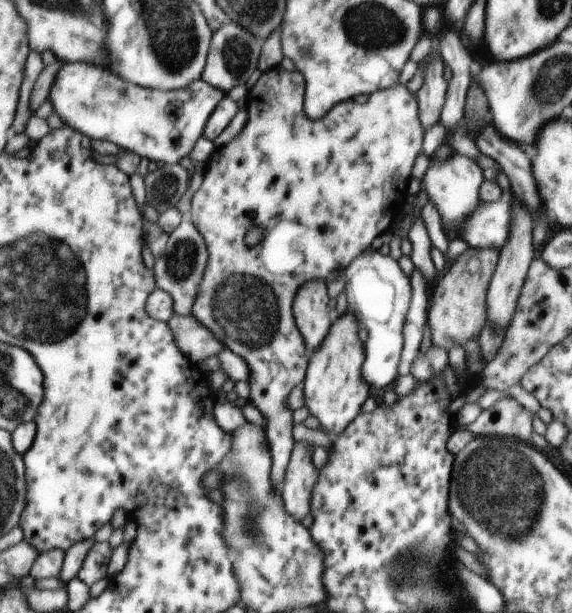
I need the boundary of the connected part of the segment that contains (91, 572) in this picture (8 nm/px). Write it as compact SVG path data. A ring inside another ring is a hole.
M94 540L76 575L86 587L90 587L94 581L104 579L107 576L107 565L112 552L113 550L108 545L108 542L96 542Z

